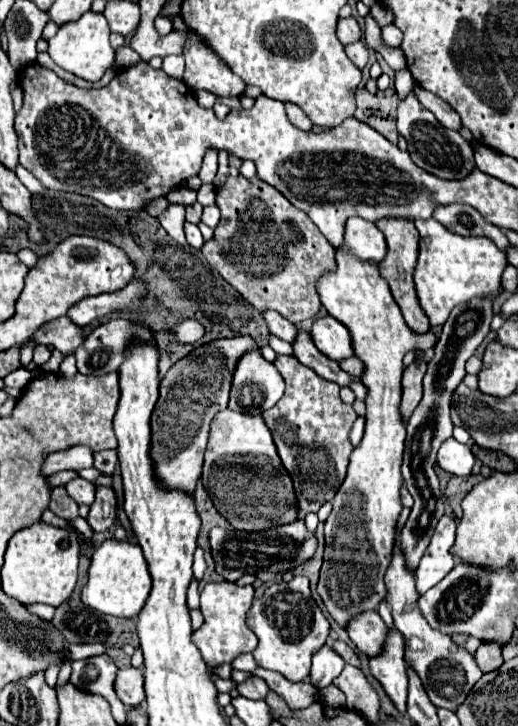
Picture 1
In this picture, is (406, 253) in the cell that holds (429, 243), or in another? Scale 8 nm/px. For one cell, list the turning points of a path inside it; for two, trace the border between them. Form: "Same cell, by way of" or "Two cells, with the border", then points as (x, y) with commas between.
Two cells, with the border (414, 220), (419, 233), (419, 257), (413, 276), (415, 294), (419, 306), (429, 319), (431, 328)

